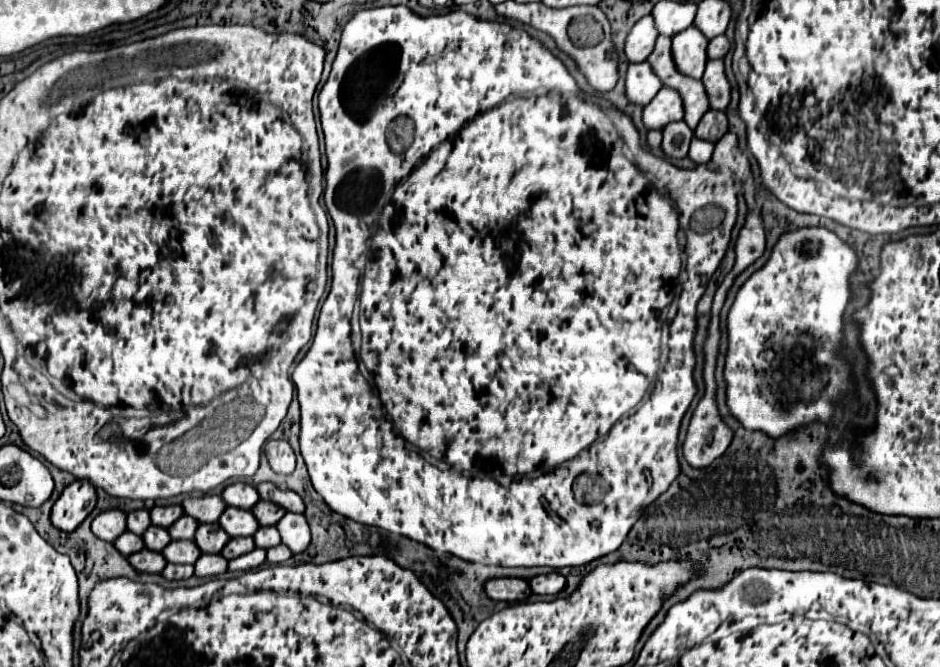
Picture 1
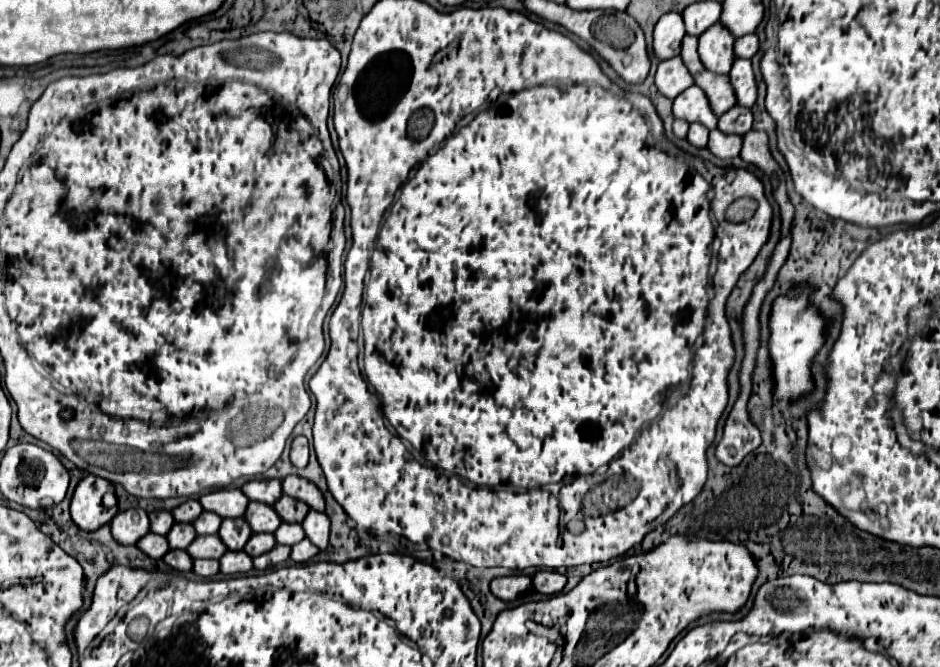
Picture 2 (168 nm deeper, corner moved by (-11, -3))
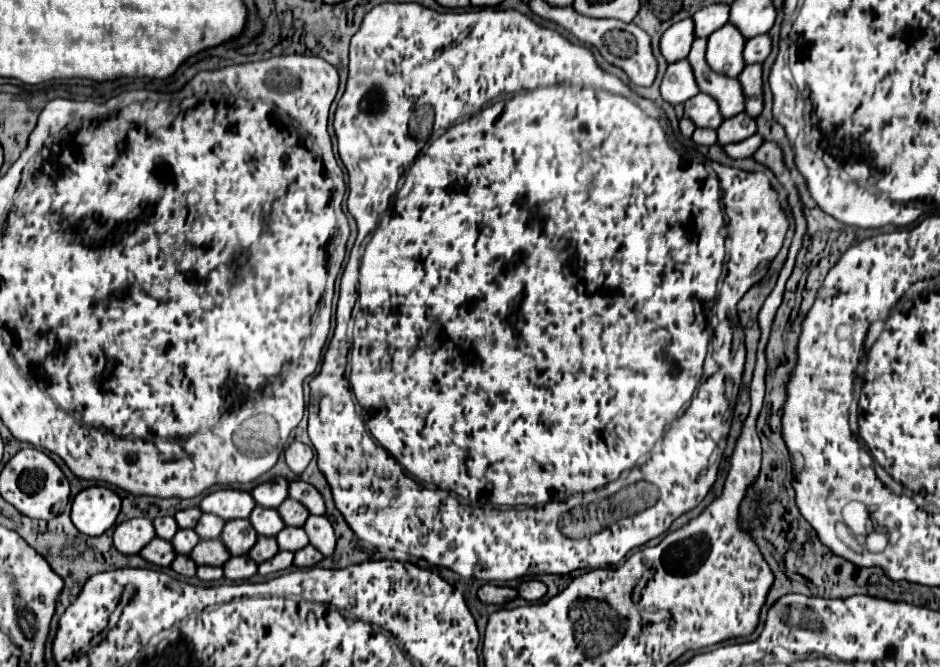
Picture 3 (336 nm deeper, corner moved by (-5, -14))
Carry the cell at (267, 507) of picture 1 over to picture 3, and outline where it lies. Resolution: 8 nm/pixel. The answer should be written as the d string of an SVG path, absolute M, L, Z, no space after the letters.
M286 498L286 500L280 504L278 514L282 516L282 520L284 520L286 526L298 526L298 528L304 526L304 522L306 522L306 518L308 518L308 510L306 510L300 502L290 500L290 498Z

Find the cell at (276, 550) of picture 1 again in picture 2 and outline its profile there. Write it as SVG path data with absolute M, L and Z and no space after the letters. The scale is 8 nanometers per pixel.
M304 539L304 541L296 543L296 545L292 545L290 559L294 559L296 563L306 563L308 559L312 559L318 553L320 553L320 549L316 545L312 545L308 539Z

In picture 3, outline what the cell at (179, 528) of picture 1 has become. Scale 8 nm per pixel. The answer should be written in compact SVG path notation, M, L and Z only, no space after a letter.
M204 514L204 516L200 518L200 522L196 524L194 532L200 536L200 540L212 540L212 538L220 538L224 524L226 524L226 522L224 522L222 518L212 516L212 514Z

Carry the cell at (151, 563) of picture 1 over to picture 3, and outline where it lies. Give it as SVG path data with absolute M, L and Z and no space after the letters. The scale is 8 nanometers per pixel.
M176 556L170 566L172 566L174 572L178 572L178 574L182 574L186 578L196 574L196 564L190 560L190 556Z

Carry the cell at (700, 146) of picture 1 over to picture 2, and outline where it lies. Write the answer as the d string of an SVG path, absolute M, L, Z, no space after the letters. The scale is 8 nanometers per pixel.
M720 129L710 131L708 149L720 159L732 159L740 155L742 149L742 135L726 135Z

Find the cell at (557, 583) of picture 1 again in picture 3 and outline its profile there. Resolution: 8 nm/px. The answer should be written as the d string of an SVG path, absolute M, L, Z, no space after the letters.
M526 580L526 582L522 582L522 584L518 586L518 594L520 594L524 600L528 600L528 602L538 602L538 600L542 600L542 598L546 596L546 592L548 592L546 584L544 584L544 582L538 582L538 580Z

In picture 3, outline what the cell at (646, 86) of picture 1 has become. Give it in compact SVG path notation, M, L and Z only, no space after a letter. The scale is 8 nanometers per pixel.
M688 60L668 64L666 74L662 78L662 84L660 84L662 100L676 106L676 104L684 104L686 100L690 100L698 92L700 90L696 86L696 80L694 80L694 74L692 74Z

